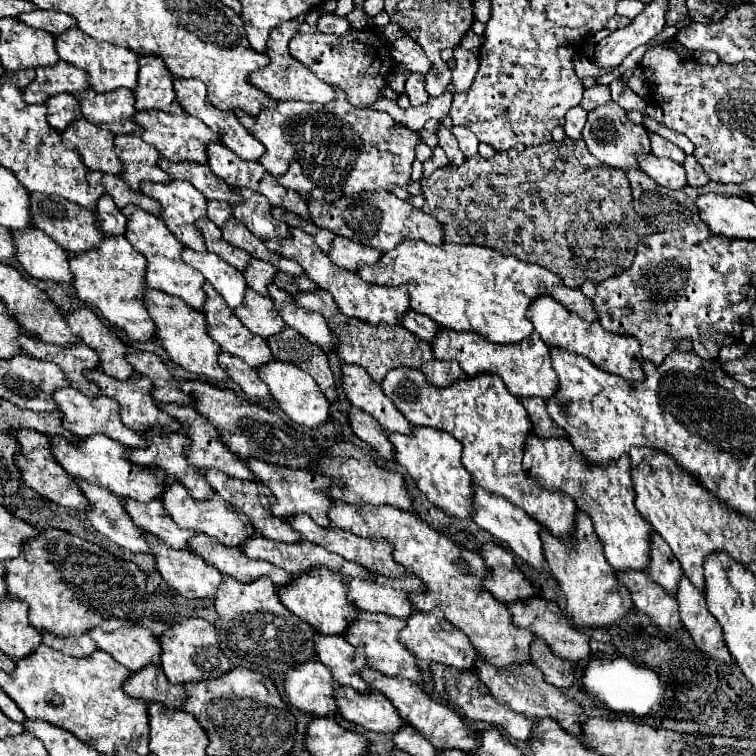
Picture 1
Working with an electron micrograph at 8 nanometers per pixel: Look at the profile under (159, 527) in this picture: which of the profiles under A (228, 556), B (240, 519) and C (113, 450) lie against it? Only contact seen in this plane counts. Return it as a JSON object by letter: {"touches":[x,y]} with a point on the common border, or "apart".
{"A":{"touches":[189,540]},"B":{"touches":[174,520]},"C":{"touches":[141,501]}}

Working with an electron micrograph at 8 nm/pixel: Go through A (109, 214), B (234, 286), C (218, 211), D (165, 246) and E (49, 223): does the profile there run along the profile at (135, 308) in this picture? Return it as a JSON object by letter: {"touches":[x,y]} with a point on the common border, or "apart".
{"A":{"touches":[114,235]},"B":"apart","C":"apart","D":{"touches":[141,254]},"E":{"touches":[90,248]}}

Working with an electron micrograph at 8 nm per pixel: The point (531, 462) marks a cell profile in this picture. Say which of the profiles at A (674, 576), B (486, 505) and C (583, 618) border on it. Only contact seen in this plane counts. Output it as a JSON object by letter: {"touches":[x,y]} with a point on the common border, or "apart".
{"A":{"touches":[648,550]},"B":"apart","C":{"touches":[598,538]}}

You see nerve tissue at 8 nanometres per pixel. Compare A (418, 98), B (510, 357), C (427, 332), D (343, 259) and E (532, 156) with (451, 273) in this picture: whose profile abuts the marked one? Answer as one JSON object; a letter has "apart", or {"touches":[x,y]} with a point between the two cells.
{"A":"apart","B":{"touches":[486,337]},"C":{"touches":[425,315]},"D":{"touches":[367,263]},"E":{"touches":[518,259]}}

